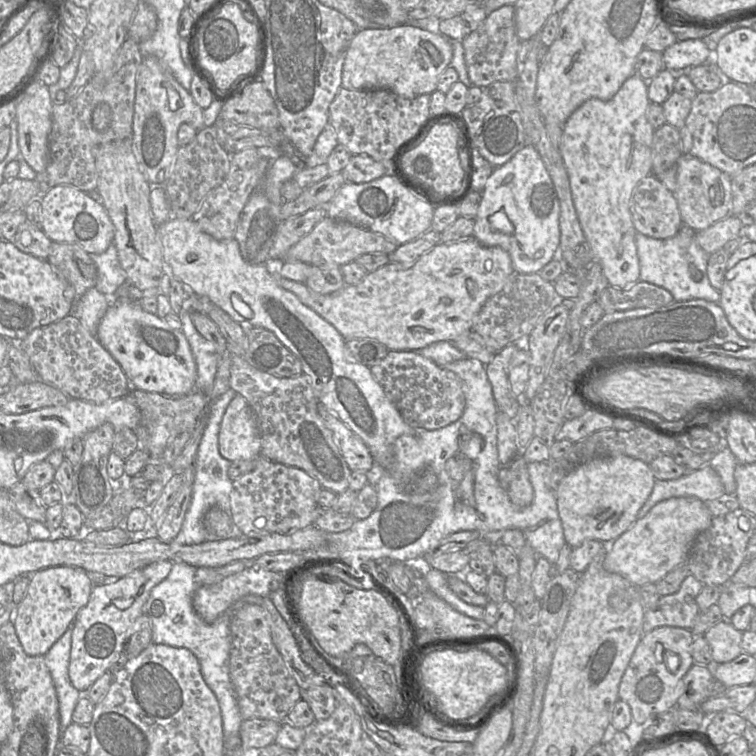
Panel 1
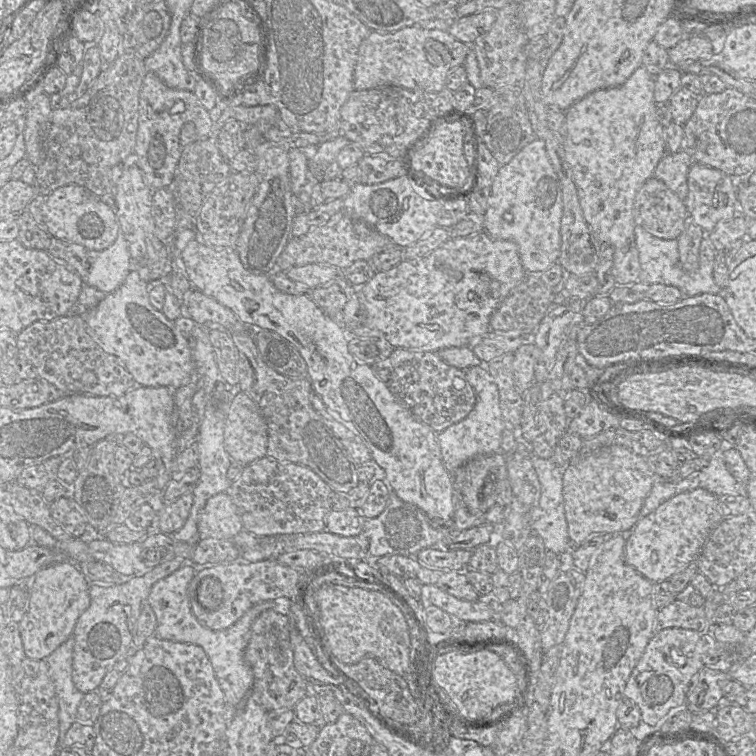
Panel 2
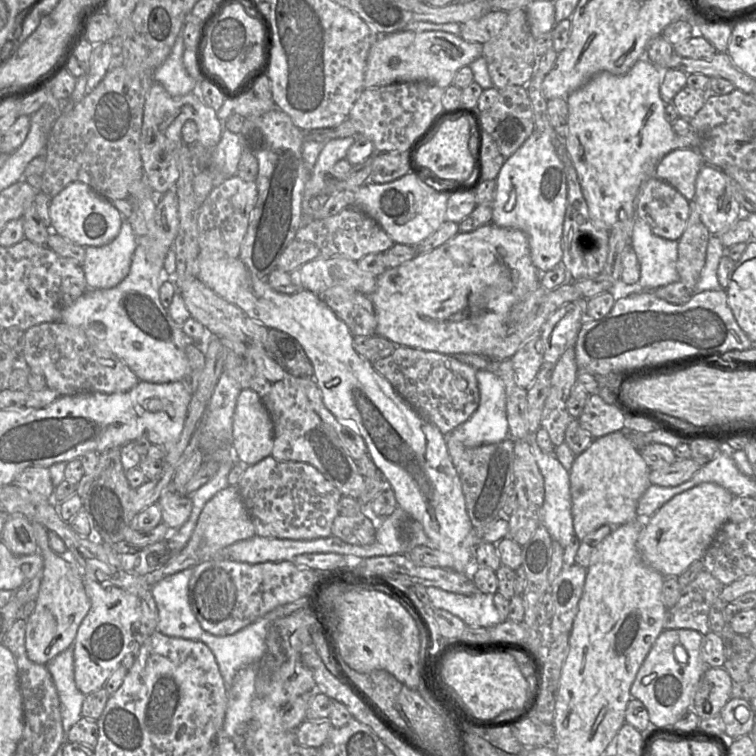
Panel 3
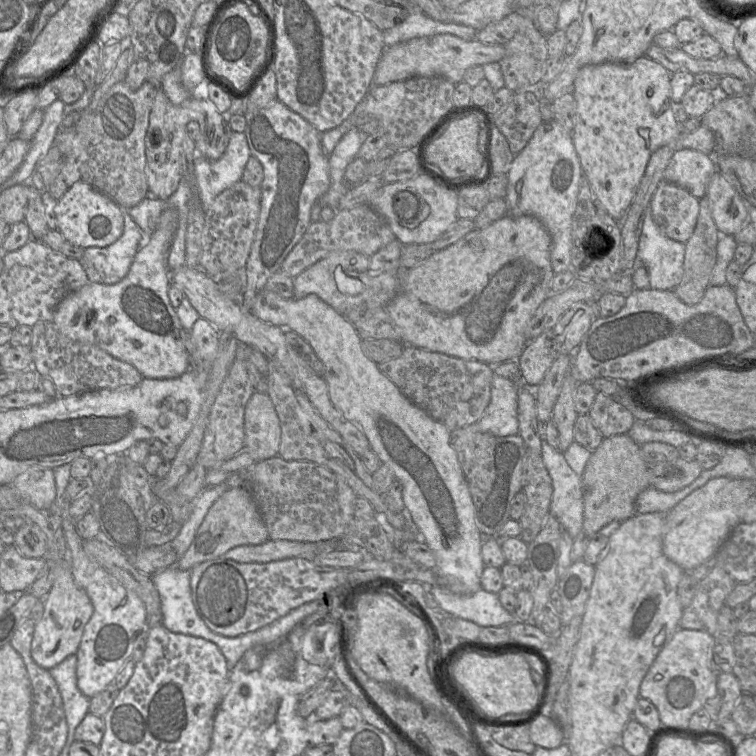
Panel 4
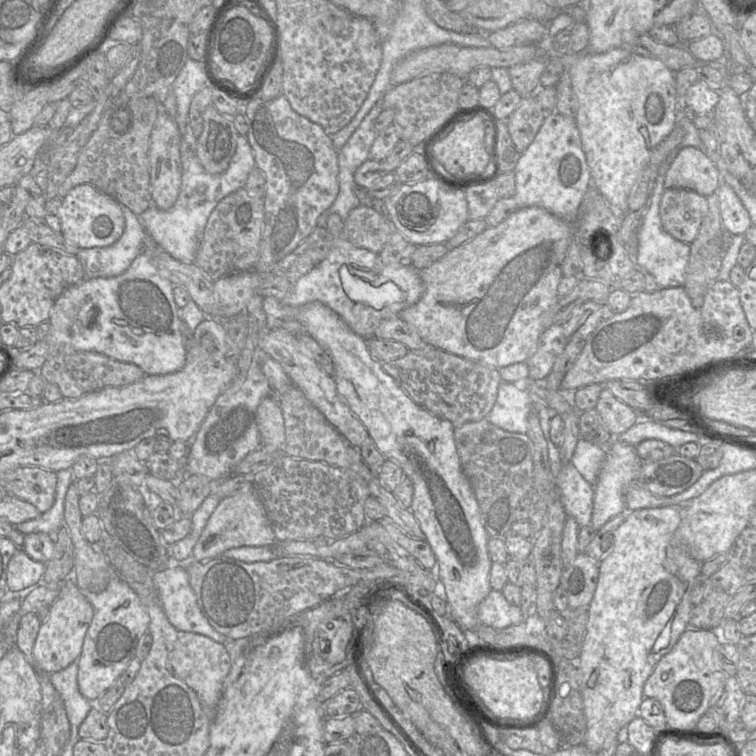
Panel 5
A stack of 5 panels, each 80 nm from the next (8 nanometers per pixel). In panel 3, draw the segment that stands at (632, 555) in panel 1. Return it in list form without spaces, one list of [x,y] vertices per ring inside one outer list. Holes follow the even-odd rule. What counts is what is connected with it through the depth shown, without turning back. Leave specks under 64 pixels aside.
[[[701,483],[666,502],[650,518],[646,518],[637,540],[638,550],[647,565],[664,577],[681,575],[693,562],[702,560],[719,529],[729,521],[729,509],[733,495],[724,487]]]

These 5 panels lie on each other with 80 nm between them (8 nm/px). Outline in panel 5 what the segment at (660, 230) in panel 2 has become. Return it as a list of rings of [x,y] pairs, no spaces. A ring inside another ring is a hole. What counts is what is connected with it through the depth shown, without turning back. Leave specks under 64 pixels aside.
[[[665,188],[659,204],[663,229],[687,244],[695,240],[707,212],[706,197],[682,188]]]

